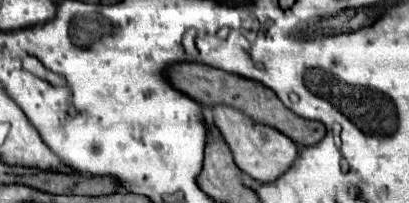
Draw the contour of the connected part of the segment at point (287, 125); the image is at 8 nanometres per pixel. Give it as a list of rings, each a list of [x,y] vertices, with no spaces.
[[[197,62],[171,64],[169,70],[163,72],[163,76],[173,84],[175,90],[183,92],[185,96],[189,96],[189,98],[193,98],[201,104],[207,104],[207,106],[215,106],[215,104],[221,104],[221,102],[229,104],[229,106],[235,106],[241,112],[245,112],[249,118],[277,128],[281,134],[289,136],[297,146],[313,146],[313,144],[321,142],[323,136],[327,134],[327,128],[325,128],[323,122],[315,122],[315,120],[307,120],[307,118],[297,116],[275,96],[273,90],[265,88],[259,82],[253,82],[253,80],[249,82],[241,76],[211,68],[211,66],[205,66],[205,64],[197,64]]]

